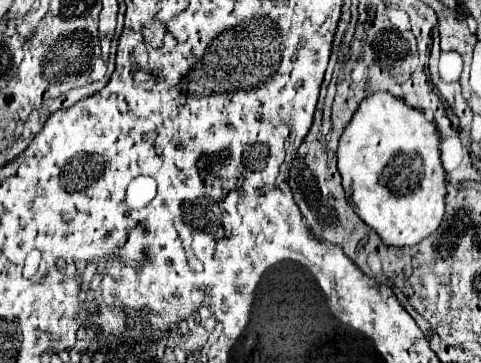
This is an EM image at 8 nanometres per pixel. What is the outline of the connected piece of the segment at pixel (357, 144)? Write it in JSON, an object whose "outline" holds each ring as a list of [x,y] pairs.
{"outline":[[[381,91],[369,95],[359,105],[341,135],[337,149],[337,167],[343,177],[343,189],[353,211],[383,239],[385,245],[413,247],[427,235],[437,231],[437,227],[441,225],[445,213],[447,179],[445,169],[441,167],[439,133],[435,129],[435,123],[427,121],[419,109],[405,105],[403,99]]]}

